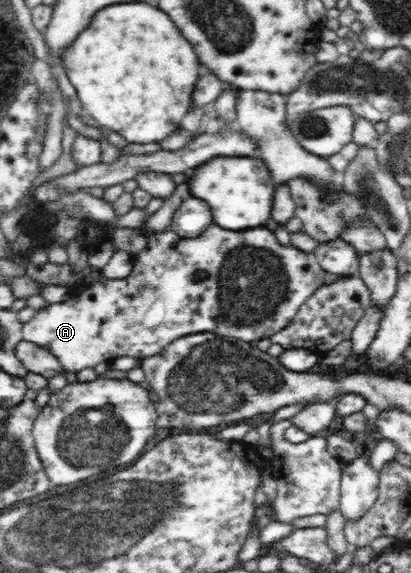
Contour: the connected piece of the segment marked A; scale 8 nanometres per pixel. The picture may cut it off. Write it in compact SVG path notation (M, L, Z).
M213 223L196 237L181 238L172 229L145 233L147 247L133 257L134 266L127 277L104 278L64 302L39 309L31 321L23 324L24 340L48 349L63 368L73 372L94 368L117 357L135 357L141 361L159 354L173 341L203 330L243 342L258 342L267 338L271 329L279 329L283 321L291 321L291 313L296 313L307 297L315 293L319 281L338 276L323 269L314 252L282 245L267 227L231 230Z

